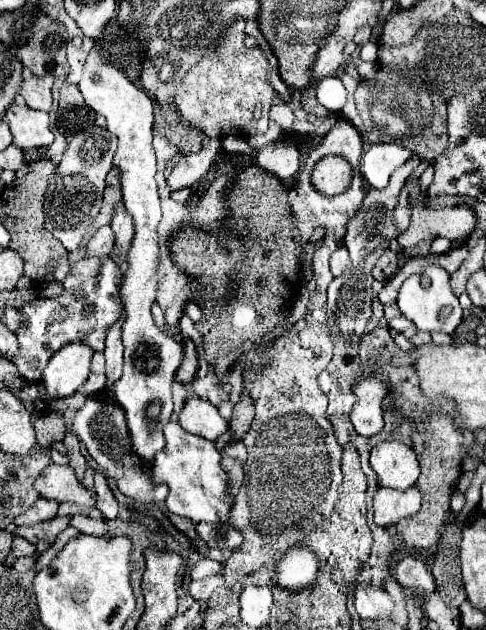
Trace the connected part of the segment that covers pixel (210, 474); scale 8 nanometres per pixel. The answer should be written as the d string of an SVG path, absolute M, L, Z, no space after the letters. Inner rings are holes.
M167 424L165 448L157 452L151 474L153 482L169 486L167 508L177 516L191 518L193 522L227 522L231 506L227 504L227 474L219 466L221 454L213 442L193 436L179 424Z

